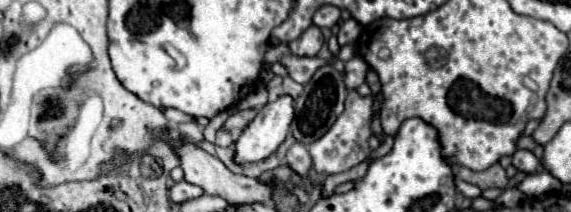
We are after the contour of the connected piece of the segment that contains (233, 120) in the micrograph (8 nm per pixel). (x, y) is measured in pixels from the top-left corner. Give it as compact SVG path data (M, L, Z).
M245 109L245 111L239 111L235 115L231 115L227 121L225 121L225 129L231 131L231 133L241 133L251 121L253 117L257 115L255 109Z

